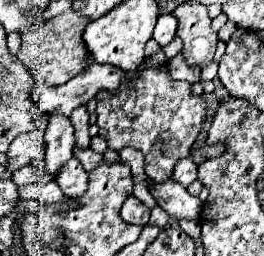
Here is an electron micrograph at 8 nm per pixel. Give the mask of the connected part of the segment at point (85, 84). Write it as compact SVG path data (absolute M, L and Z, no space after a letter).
M93 62L85 74L71 78L67 84L61 84L61 86L35 84L31 92L31 100L37 102L39 110L43 110L45 114L69 116L77 106L81 106L83 102L89 102L101 88L113 92L119 88L123 80L131 76L135 74L123 72L117 66Z

